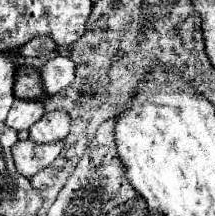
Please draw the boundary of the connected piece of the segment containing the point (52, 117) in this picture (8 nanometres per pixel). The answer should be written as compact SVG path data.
M49 111L45 113L31 129L31 141L35 143L53 143L53 141L63 141L69 135L71 119L65 111Z

